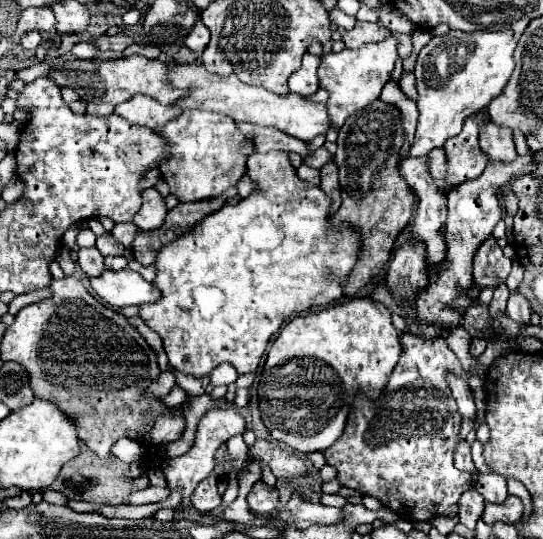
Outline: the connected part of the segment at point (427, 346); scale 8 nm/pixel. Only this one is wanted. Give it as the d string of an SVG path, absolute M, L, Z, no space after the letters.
M404 333L400 337L402 355L396 365L396 369L390 375L388 385L384 387L382 395L376 401L368 401L364 397L356 399L354 405L360 405L360 411L354 413L346 423L346 429L338 441L330 449L324 451L326 463L332 465L338 471L338 481L344 487L362 491L366 495L372 495L382 501L388 509L398 513L404 521L426 521L440 513L444 515L456 515L458 513L458 499L464 491L470 489L470 473L458 471L452 463L452 451L456 443L460 441L458 429L460 429L460 413L456 409L456 401L450 393L450 387L446 385L446 377L454 373L456 377L462 377L464 381L474 377L486 379L486 367L480 363L478 357L472 357L470 369L464 369L458 355L448 347L446 337L414 337L410 333Z

